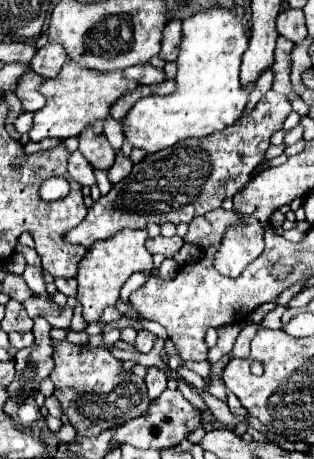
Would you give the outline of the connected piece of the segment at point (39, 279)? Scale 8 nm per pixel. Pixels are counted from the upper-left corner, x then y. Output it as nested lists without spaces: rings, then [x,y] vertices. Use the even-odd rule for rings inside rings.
[[[27,265],[24,273],[22,274],[23,279],[27,281],[27,285],[41,297],[51,297],[45,289],[45,281],[43,281],[42,268]]]

